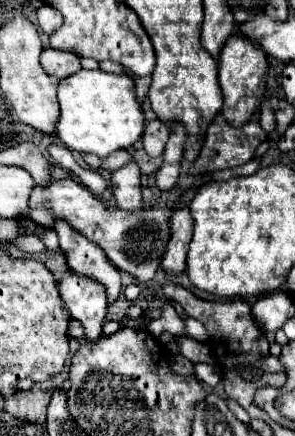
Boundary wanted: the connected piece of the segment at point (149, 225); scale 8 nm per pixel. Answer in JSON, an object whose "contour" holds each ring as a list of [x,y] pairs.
{"contour":[[[73,179],[53,181],[49,187],[35,187],[29,199],[29,207],[33,209],[41,203],[49,205],[57,217],[65,217],[79,233],[97,243],[119,271],[127,271],[139,283],[151,281],[161,267],[161,259],[171,235],[171,213],[177,209],[177,205],[151,205],[141,211],[121,211],[119,207],[105,205],[87,187],[75,183]]]}

